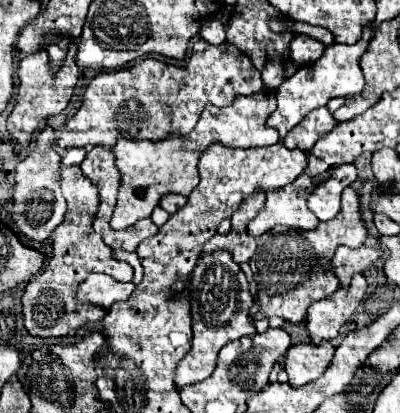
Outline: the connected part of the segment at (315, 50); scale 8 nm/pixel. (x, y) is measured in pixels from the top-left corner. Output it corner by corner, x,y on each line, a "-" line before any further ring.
294,36
292,42
290,42
290,60
300,64
300,66
308,66
312,64
318,56
322,56
322,44
314,38
308,38
308,36

